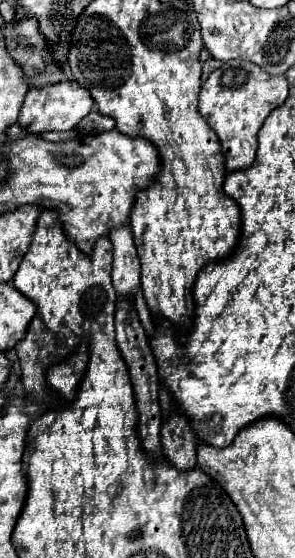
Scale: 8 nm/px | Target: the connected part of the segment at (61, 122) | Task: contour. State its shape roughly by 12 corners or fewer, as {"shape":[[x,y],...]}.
{"shape":[[77,81],[27,91],[17,125],[69,131],[93,109]]}

